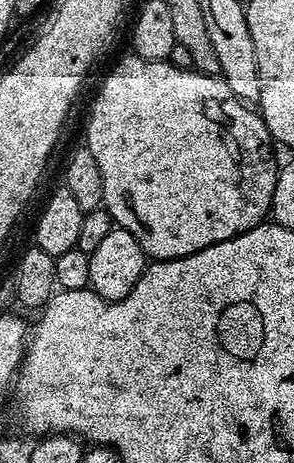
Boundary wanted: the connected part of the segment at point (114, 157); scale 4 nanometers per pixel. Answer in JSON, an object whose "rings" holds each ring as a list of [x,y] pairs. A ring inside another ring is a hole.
{"rings":[[[131,58],[124,60],[104,80],[96,101],[92,104],[92,113],[88,116],[88,140],[86,146],[90,154],[94,154],[94,162],[98,162],[98,170],[102,174],[104,187],[103,207],[108,209],[113,221],[125,228],[143,246],[145,257],[157,260],[173,260],[194,254],[206,246],[214,246],[223,240],[234,238],[255,224],[265,223],[272,206],[272,195],[276,185],[278,163],[272,157],[274,141],[266,130],[264,120],[259,111],[252,112],[245,101],[239,100],[228,88],[228,84],[220,76],[205,76],[204,73],[189,70],[187,67],[175,68],[168,60],[141,60]]]}

